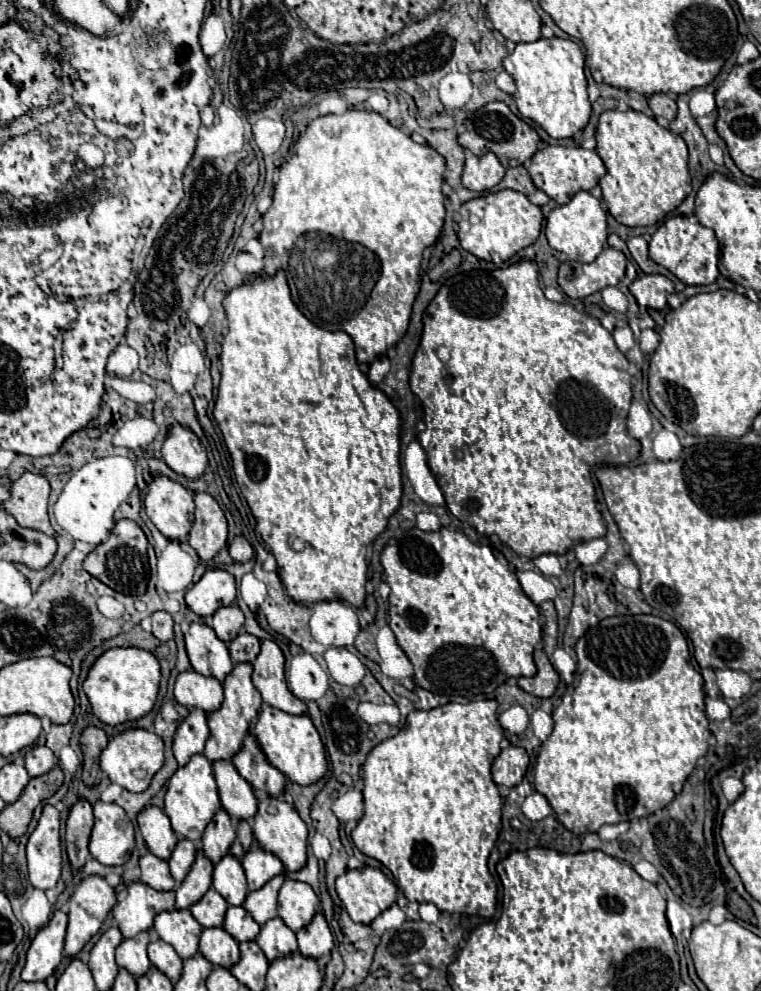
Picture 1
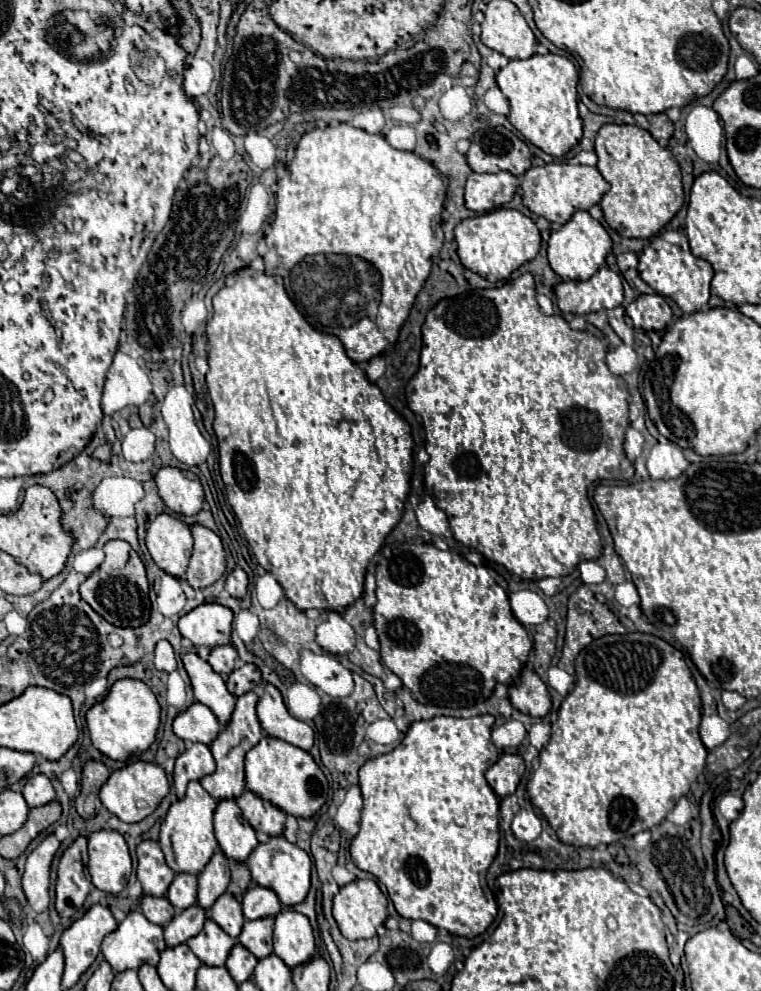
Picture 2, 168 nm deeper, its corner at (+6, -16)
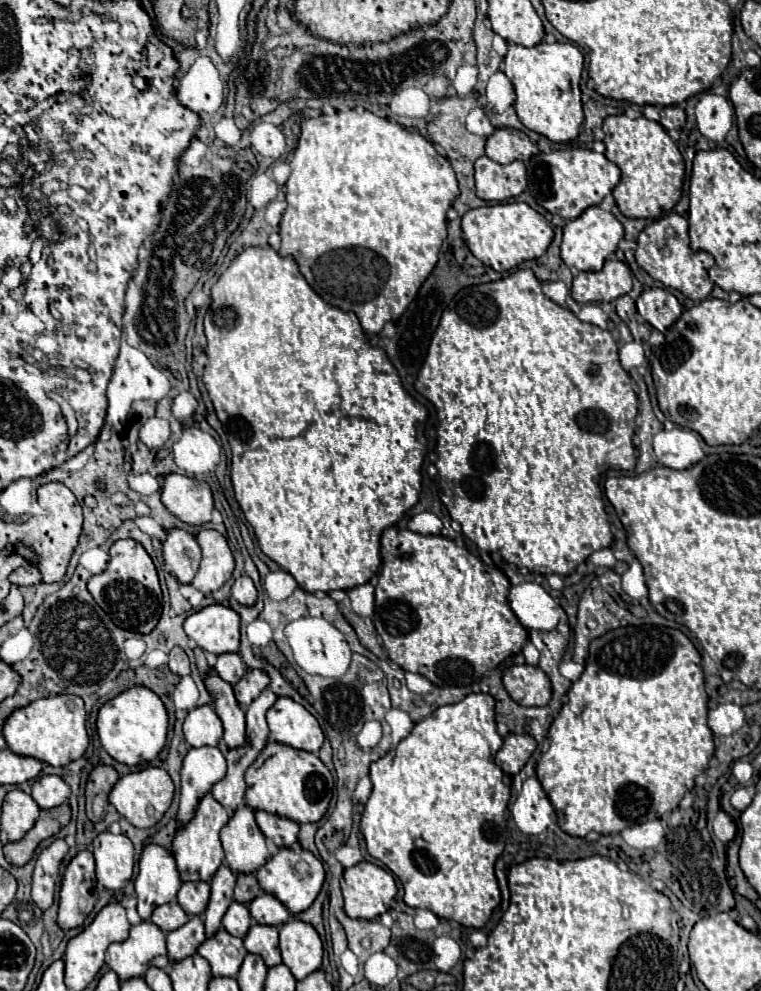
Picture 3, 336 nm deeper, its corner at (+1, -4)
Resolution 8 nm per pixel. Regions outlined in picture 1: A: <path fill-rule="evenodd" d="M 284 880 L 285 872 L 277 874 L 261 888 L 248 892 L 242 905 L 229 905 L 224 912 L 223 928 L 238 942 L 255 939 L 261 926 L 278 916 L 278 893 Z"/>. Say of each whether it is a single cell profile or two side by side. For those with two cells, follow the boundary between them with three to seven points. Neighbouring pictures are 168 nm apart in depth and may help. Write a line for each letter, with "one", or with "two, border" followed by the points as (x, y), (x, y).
A: two, border (241, 905), (250, 915), (260, 926)

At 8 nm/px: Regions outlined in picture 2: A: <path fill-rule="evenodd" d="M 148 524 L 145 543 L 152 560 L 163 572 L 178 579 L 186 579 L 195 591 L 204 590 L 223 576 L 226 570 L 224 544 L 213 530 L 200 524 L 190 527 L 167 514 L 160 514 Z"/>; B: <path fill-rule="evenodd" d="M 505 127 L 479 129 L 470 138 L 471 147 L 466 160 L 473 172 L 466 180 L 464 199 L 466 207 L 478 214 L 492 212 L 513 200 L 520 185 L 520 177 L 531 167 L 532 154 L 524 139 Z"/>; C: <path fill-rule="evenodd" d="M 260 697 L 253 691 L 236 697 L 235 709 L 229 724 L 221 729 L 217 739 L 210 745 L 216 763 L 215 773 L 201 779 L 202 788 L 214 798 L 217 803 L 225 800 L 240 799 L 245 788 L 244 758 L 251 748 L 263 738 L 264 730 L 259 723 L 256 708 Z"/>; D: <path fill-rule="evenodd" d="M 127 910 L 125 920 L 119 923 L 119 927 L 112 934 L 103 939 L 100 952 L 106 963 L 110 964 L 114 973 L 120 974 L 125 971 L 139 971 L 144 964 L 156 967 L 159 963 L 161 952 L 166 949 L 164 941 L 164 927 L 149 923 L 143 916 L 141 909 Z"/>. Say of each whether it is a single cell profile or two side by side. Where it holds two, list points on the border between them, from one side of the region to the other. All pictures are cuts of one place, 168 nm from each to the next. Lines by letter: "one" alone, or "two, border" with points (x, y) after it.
A: two, border (190, 527), (193, 546), (183, 577)
B: two, border (473, 172), (503, 170), (519, 177)
C: one
D: one

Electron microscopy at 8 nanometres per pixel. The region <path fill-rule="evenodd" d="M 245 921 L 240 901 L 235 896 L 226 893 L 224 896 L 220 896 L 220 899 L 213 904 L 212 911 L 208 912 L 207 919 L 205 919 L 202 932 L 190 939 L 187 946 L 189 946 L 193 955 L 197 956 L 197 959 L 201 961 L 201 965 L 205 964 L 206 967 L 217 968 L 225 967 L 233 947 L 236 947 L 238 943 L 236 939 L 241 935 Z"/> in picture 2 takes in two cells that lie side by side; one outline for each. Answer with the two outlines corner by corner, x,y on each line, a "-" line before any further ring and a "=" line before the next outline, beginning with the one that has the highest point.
226,893
216,900
209,911
207,918
211,918
222,931
227,932
233,939
241,935
245,917
243,917
242,906
235,896
=
207,918
202,932
190,939
187,946
201,965
220,968
228,963
228,957
237,943
238,940
231,938
211,918

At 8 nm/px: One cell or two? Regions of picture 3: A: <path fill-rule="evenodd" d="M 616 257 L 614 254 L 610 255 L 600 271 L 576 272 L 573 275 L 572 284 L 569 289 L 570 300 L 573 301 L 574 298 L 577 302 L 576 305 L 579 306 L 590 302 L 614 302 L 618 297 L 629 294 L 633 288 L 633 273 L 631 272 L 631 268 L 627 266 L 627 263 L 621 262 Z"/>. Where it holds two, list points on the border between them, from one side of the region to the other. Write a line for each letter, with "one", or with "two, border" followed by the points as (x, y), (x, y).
A: one

